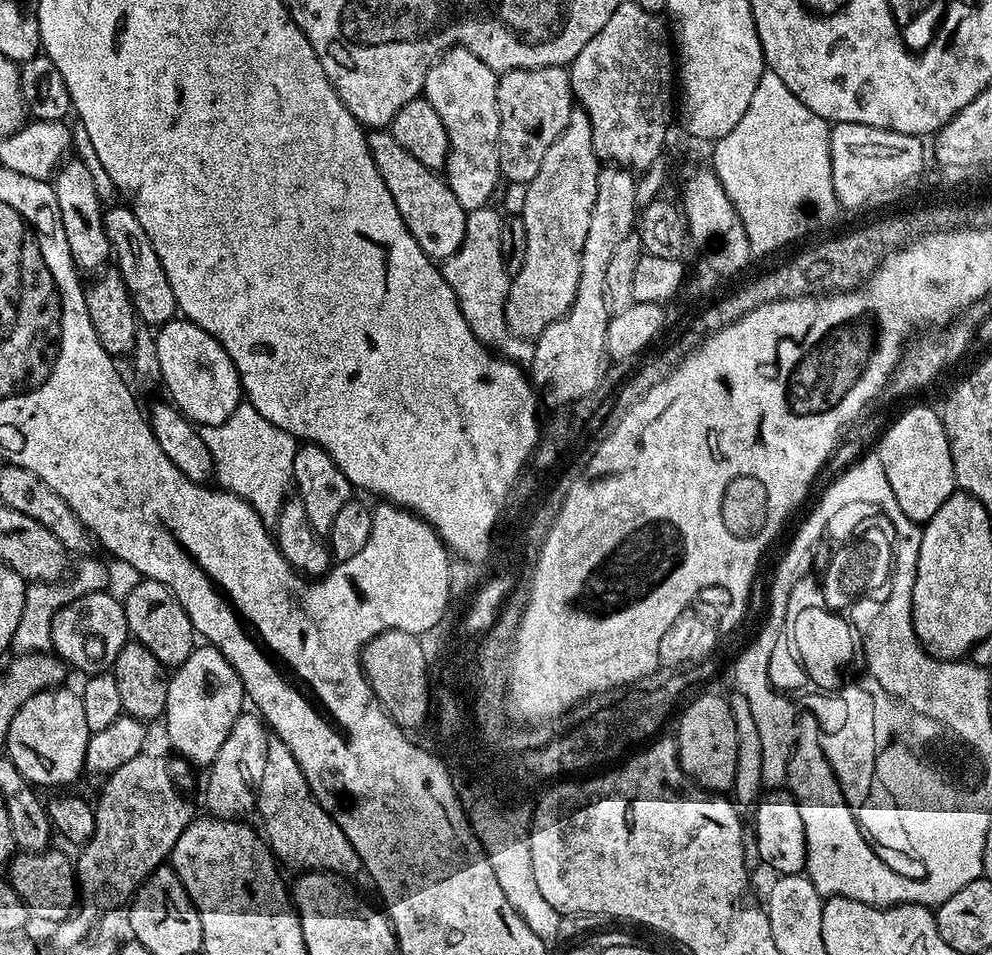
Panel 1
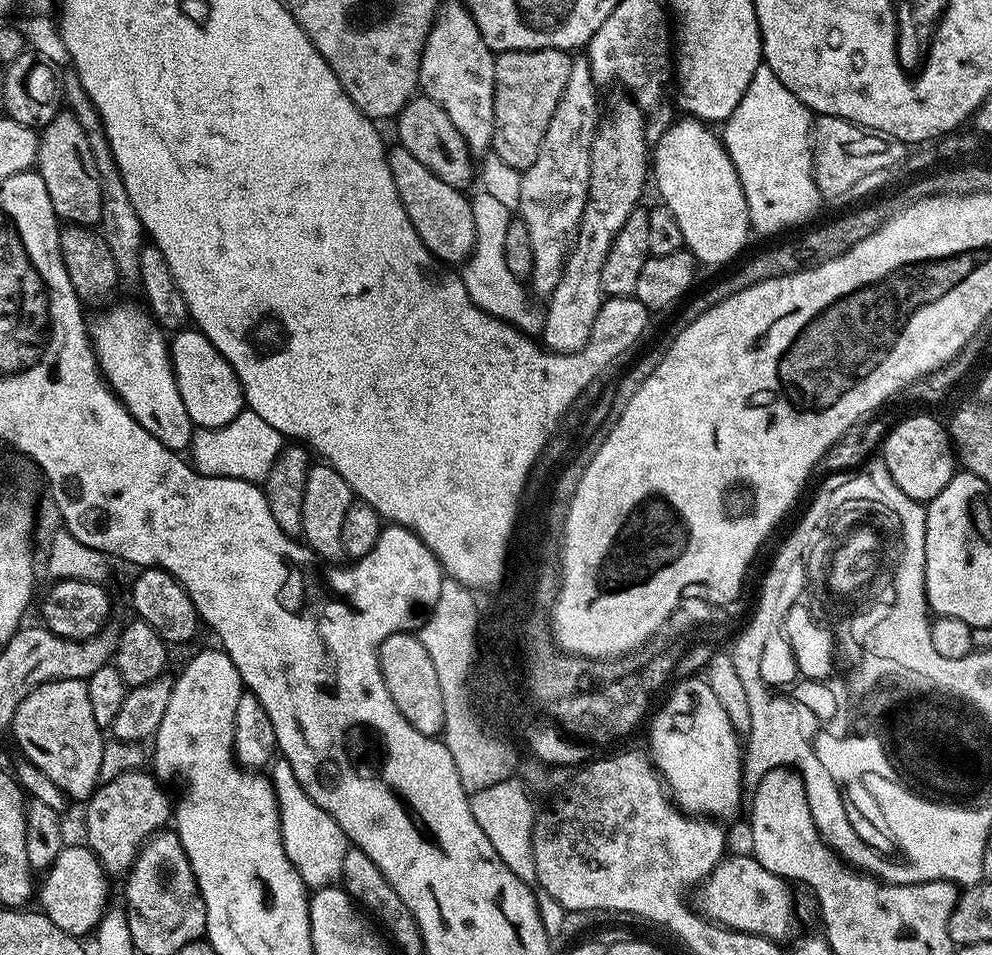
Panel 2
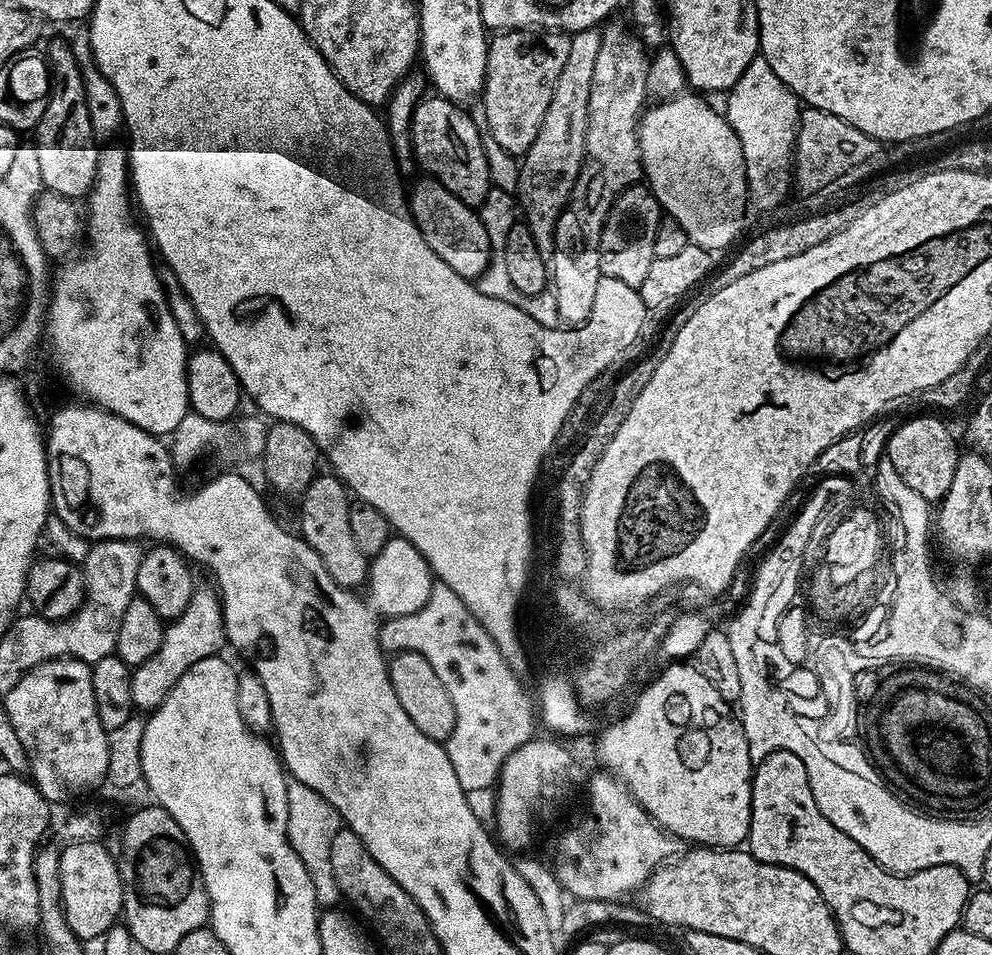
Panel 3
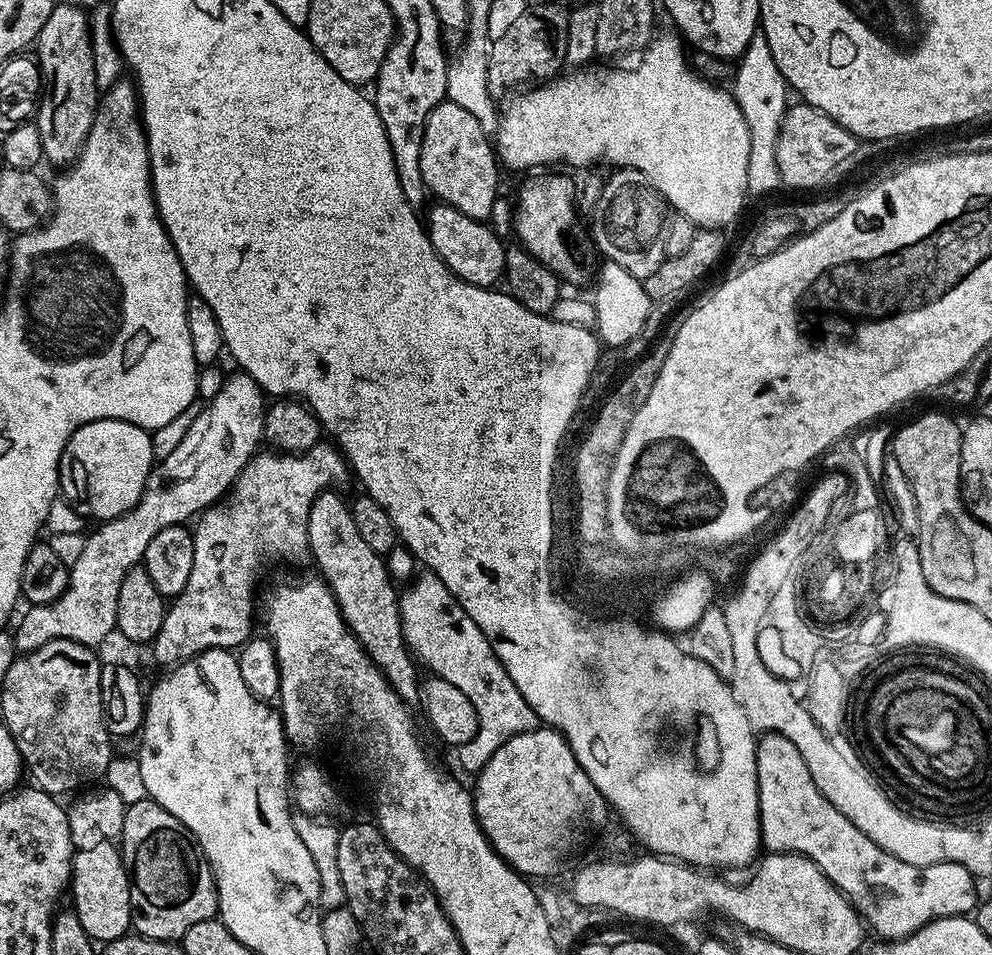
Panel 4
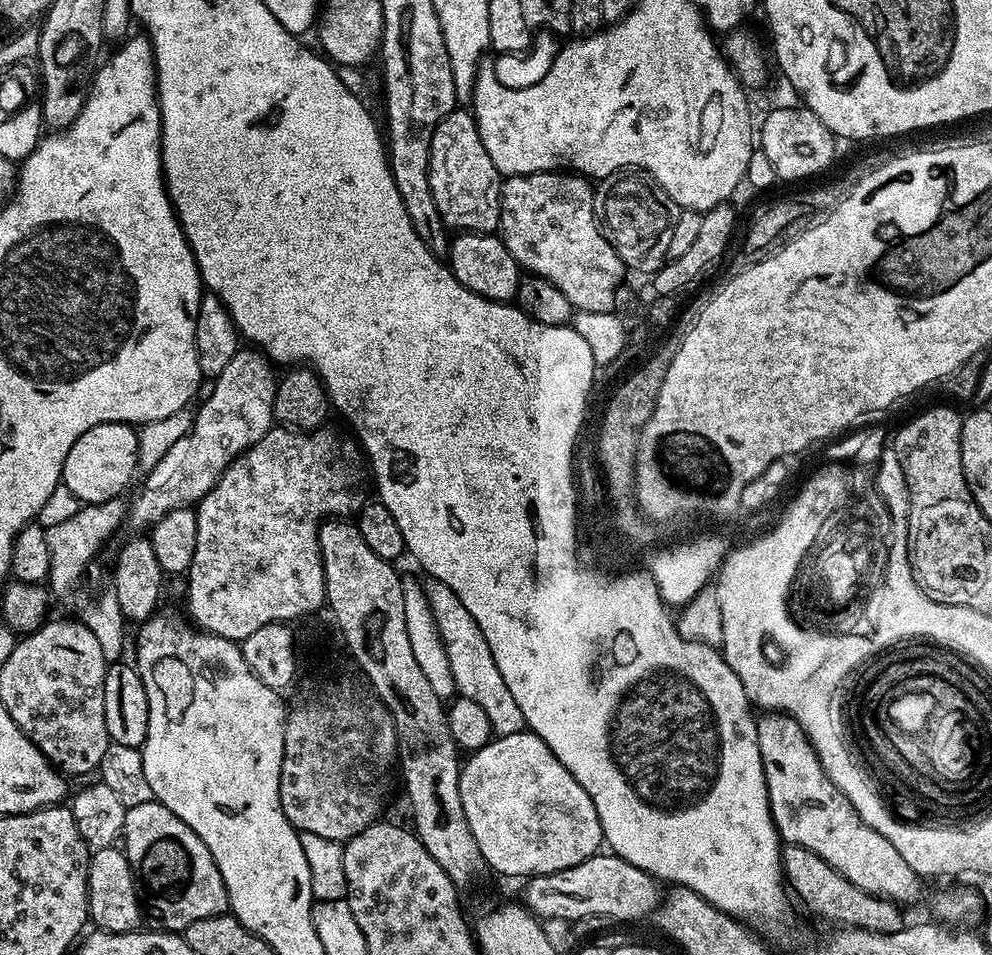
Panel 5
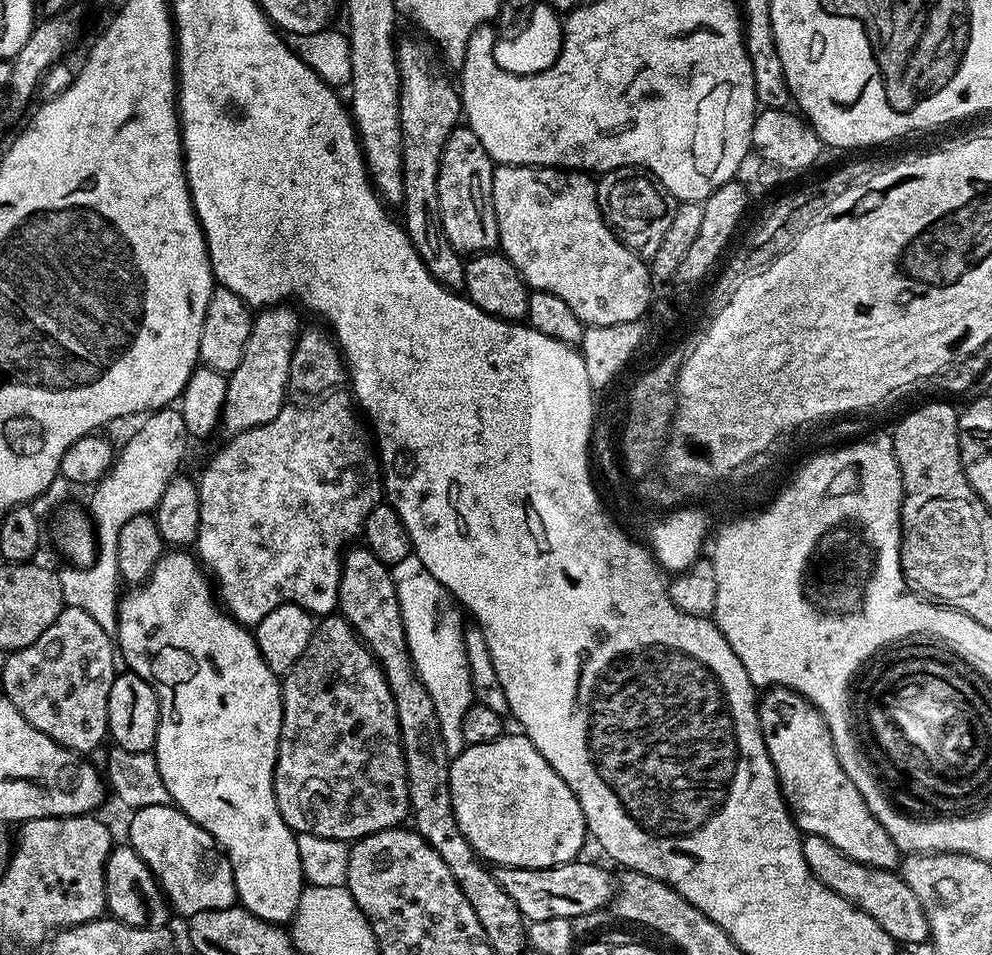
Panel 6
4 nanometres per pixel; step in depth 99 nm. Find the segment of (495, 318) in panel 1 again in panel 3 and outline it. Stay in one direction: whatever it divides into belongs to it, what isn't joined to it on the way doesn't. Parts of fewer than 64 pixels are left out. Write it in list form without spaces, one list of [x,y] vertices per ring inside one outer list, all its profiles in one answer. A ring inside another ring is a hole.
[[[494,186],[486,194],[478,211],[482,226],[486,226],[486,234],[490,238],[493,254],[492,261],[488,263],[486,270],[474,282],[476,288],[488,292],[490,298],[498,298],[502,302],[510,302],[510,306],[518,306],[518,310],[526,310],[526,314],[530,314],[530,318],[534,318],[534,322],[542,322],[542,326],[550,326],[554,330],[559,329],[562,324],[560,311],[556,297],[552,295],[551,291],[546,290],[537,296],[522,294],[522,290],[514,290],[514,282],[510,282],[510,274],[506,270],[506,258],[503,254],[506,234],[510,234],[510,226],[514,226],[518,222],[518,201],[515,195]]]

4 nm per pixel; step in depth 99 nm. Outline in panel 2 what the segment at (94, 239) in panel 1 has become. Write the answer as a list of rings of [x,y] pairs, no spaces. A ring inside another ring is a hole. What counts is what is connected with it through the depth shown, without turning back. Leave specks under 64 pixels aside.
[[[61,110],[39,133],[40,145],[36,155],[35,171],[46,182],[46,194],[54,206],[57,217],[68,224],[96,226],[102,214],[102,186],[98,174],[98,162],[94,162],[94,150],[90,150],[90,138],[82,130],[82,122],[73,112]]]

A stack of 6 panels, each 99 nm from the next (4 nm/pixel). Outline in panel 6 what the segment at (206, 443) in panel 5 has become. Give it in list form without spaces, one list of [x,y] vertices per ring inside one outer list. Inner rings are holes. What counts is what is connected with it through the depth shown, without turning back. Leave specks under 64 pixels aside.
[[[269,306],[255,313],[250,338],[246,338],[246,346],[242,350],[242,362],[238,362],[238,370],[227,377],[224,408],[220,412],[219,423],[228,434],[245,432],[270,422],[270,418],[278,418],[286,406],[284,395],[290,392],[290,358],[302,328],[302,323],[296,317],[297,309],[288,307],[292,306]]]

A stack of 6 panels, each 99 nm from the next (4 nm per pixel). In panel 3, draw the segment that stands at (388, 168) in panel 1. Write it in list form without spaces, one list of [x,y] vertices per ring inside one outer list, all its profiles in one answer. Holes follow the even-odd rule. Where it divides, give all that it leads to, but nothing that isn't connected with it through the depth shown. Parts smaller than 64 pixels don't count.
[[[431,178],[423,179],[410,188],[407,197],[408,208],[412,212],[418,230],[422,230],[422,238],[426,238],[426,246],[430,246],[430,250],[434,250],[434,254],[438,254],[438,258],[442,258],[442,262],[446,262],[446,266],[450,266],[450,270],[454,270],[454,274],[462,274],[462,278],[475,282],[486,270],[488,263],[492,261],[493,254],[490,238],[486,234],[486,226],[482,226],[480,221],[479,211],[466,206],[466,202],[462,202],[462,198],[450,194],[450,190],[446,190],[446,186],[442,186],[442,182]]]

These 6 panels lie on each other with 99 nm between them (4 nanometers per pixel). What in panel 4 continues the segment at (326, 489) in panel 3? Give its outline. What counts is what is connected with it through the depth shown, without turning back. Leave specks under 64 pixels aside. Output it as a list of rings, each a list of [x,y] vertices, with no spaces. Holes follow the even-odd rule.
[[[336,490],[323,492],[314,498],[310,506],[308,551],[311,559],[316,559],[321,572],[319,575],[334,594],[346,626],[364,647],[364,653],[380,667],[390,686],[402,699],[406,702],[419,701],[422,684],[419,679],[416,681],[417,661],[404,640],[400,597],[394,577],[388,571],[385,557],[374,554],[370,545],[359,536],[349,501],[344,501],[340,495]]]

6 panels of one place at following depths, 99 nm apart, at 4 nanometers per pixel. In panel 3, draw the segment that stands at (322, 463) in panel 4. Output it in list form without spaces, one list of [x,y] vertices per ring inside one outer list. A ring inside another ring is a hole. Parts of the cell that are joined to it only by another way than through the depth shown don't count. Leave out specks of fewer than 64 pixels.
[[[198,586],[192,592],[190,606],[186,606],[179,618],[165,627],[162,646],[158,646],[157,653],[132,668],[130,698],[133,709],[144,714],[155,712],[158,706],[162,706],[162,702],[166,702],[178,678],[182,678],[182,674],[186,674],[194,662],[202,662],[202,658],[217,655],[225,644],[224,607],[220,605],[220,594],[215,587]]]

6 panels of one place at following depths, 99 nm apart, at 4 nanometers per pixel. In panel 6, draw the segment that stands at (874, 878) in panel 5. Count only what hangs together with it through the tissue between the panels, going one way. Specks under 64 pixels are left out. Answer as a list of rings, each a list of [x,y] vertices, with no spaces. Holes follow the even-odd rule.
[[[773,686],[758,700],[760,733],[768,741],[770,762],[776,766],[776,781],[790,806],[792,819],[807,834],[824,836],[840,852],[848,853],[851,860],[859,860],[867,868],[895,869],[898,849],[872,818],[870,806],[857,793],[854,782],[840,771],[834,755],[832,735],[826,731],[823,716],[803,699],[799,692]]]

